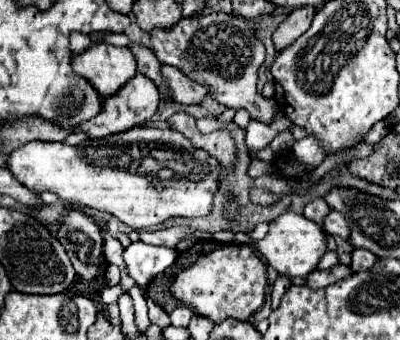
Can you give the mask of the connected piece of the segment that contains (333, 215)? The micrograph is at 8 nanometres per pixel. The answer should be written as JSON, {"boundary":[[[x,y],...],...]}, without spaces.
{"boundary":[[[331,211],[331,213],[327,215],[327,219],[325,219],[325,229],[327,229],[327,233],[329,233],[329,235],[339,235],[341,239],[349,241],[351,229],[349,229],[347,219],[345,219],[341,213]]]}

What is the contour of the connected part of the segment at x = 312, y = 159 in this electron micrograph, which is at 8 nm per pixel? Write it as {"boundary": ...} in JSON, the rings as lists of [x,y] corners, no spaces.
{"boundary":[[[305,137],[305,139],[299,139],[295,143],[295,149],[293,149],[295,157],[307,165],[319,165],[323,161],[323,149],[321,145],[315,141],[315,137]]]}

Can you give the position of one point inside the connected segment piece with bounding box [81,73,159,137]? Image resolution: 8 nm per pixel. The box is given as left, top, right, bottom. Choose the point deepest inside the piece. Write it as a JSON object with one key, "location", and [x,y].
{"location":[137,102]}

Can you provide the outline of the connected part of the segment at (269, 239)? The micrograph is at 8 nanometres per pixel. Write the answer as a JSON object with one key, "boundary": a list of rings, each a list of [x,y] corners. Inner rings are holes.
{"boundary":[[[287,211],[279,215],[275,221],[271,221],[267,235],[261,241],[257,241],[255,247],[263,255],[267,265],[271,265],[279,275],[287,275],[287,277],[297,277],[297,275],[307,277],[311,271],[317,269],[319,259],[327,251],[323,229],[293,211]]]}

